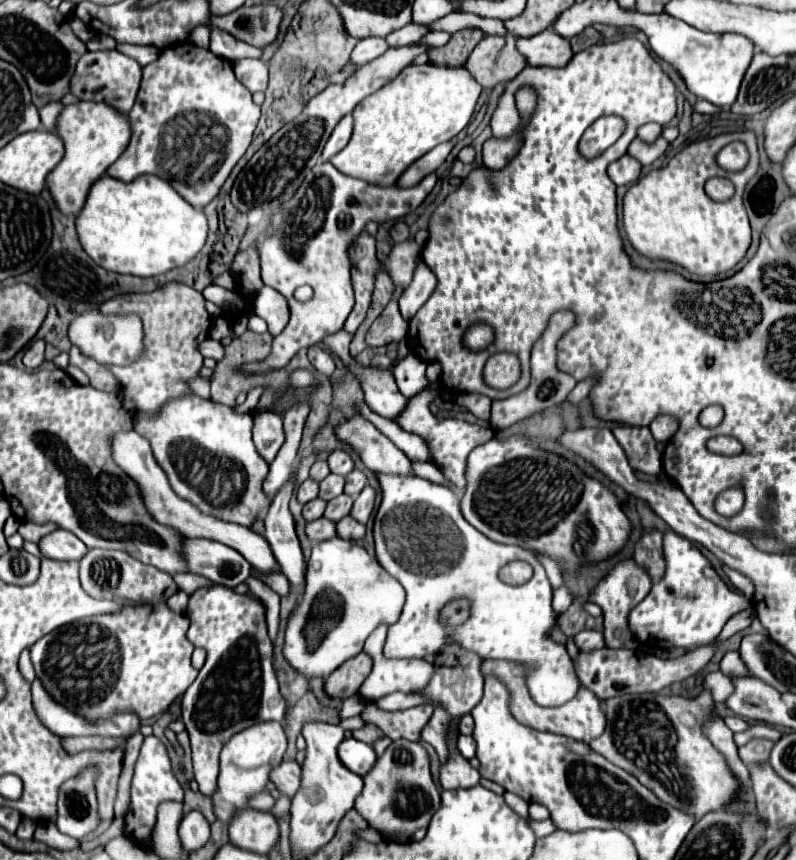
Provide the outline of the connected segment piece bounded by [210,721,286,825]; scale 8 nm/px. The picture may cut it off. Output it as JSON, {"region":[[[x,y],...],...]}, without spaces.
{"region":[[[266,721],[256,723],[236,735],[222,747],[220,753],[220,775],[218,775],[218,787],[210,795],[212,809],[218,821],[230,823],[236,811],[242,811],[248,807],[248,799],[256,793],[262,793],[268,783],[270,771],[280,765],[282,755],[286,751],[286,733],[280,723]]]}

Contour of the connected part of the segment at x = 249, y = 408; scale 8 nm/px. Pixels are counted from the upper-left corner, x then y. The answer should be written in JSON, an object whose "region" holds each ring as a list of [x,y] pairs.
{"region":[[[262,386],[251,388],[247,394],[246,401],[235,408],[236,413],[250,413],[254,411],[263,391],[264,388]]]}

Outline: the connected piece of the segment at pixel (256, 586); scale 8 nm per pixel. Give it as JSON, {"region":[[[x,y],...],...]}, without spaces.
{"region":[[[250,577],[248,581],[248,587],[250,591],[266,605],[266,621],[268,621],[268,633],[270,633],[270,639],[272,643],[276,643],[276,637],[278,637],[278,627],[280,627],[280,597],[260,579],[256,577]]]}

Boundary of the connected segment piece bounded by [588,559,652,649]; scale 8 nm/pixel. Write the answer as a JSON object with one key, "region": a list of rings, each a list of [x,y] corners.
{"region":[[[624,559],[620,563],[616,563],[604,579],[600,579],[600,583],[590,591],[588,601],[600,605],[602,613],[604,613],[604,639],[606,639],[606,647],[624,647],[624,649],[636,649],[638,641],[634,639],[634,635],[630,633],[628,625],[626,625],[626,615],[632,607],[636,607],[652,589],[652,579],[648,575],[648,571],[642,571],[642,567],[634,561],[634,559]]]}

